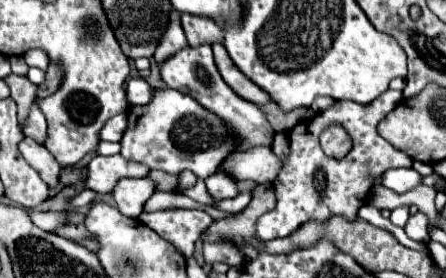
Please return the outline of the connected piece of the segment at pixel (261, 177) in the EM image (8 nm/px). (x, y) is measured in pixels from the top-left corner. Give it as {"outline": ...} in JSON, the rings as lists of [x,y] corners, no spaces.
{"outline":[[[253,147],[253,151],[237,153],[235,157],[227,159],[227,171],[231,171],[233,179],[237,179],[237,181],[249,179],[255,183],[271,183],[275,179],[275,175],[279,173],[279,169],[281,169],[281,161],[269,147]]]}

